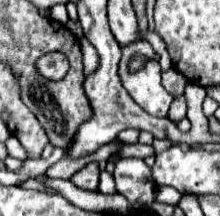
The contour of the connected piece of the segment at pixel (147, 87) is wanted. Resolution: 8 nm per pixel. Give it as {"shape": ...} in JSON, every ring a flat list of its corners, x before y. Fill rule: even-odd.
{"shape":[[135,42,135,46,127,46,127,50,123,50,123,58,119,64,119,76,125,90,145,112,149,112,151,116,167,118,173,96,161,86,161,68,159,62,153,60,153,56,155,54,151,46,147,46,147,42],[135,54,143,54,147,62,141,70,131,72,129,62]]}

